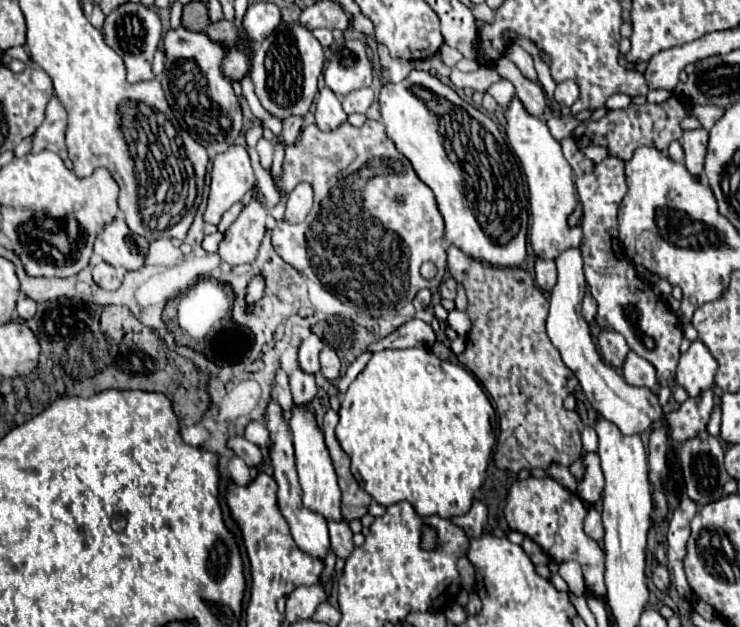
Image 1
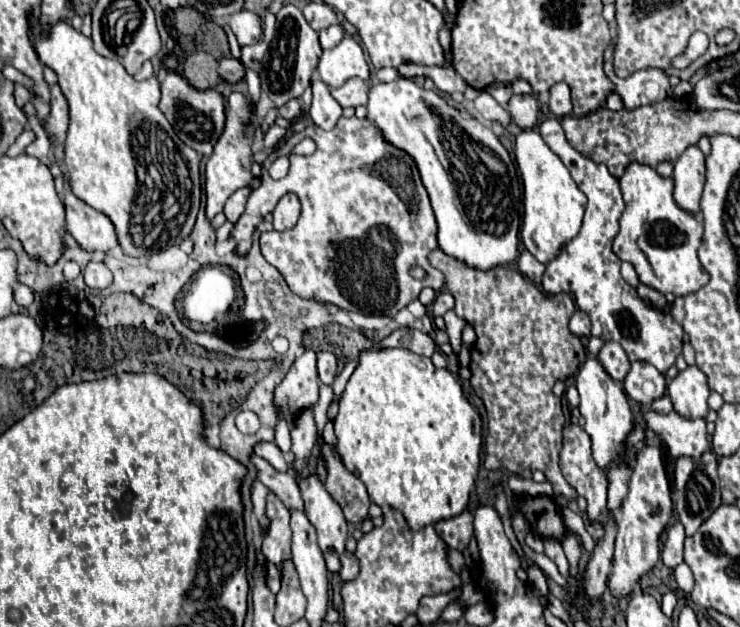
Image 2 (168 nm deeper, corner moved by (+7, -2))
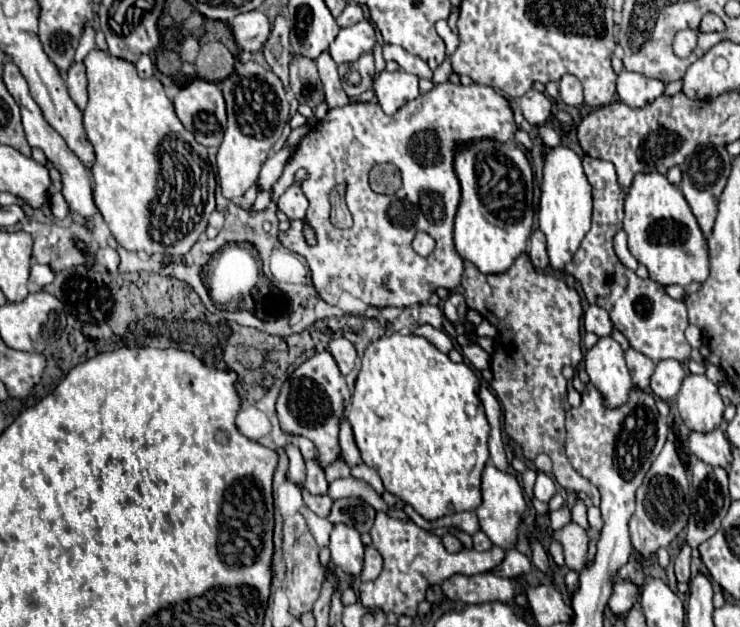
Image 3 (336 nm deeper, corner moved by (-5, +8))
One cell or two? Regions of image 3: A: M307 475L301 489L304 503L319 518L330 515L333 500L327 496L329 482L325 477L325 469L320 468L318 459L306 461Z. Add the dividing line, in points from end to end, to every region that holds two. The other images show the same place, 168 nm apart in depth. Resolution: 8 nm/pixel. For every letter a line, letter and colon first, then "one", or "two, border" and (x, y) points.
A: two, border (302, 488), (312, 494), (326, 495)

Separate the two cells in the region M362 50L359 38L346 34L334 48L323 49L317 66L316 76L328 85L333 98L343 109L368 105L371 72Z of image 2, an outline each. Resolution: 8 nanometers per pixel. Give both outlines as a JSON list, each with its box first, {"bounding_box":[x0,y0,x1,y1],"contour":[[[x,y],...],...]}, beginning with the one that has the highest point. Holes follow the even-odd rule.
[{"bounding_box":[316,35,371,89],"contour":[[[345,35],[334,48],[323,49],[316,76],[330,89],[356,77],[370,84],[371,72],[358,37]]]},{"bounding_box":[331,77,369,109],"contour":[[[353,77],[340,85],[340,88],[331,89],[331,94],[343,109],[365,106],[368,105],[369,84],[360,78]]]}]

